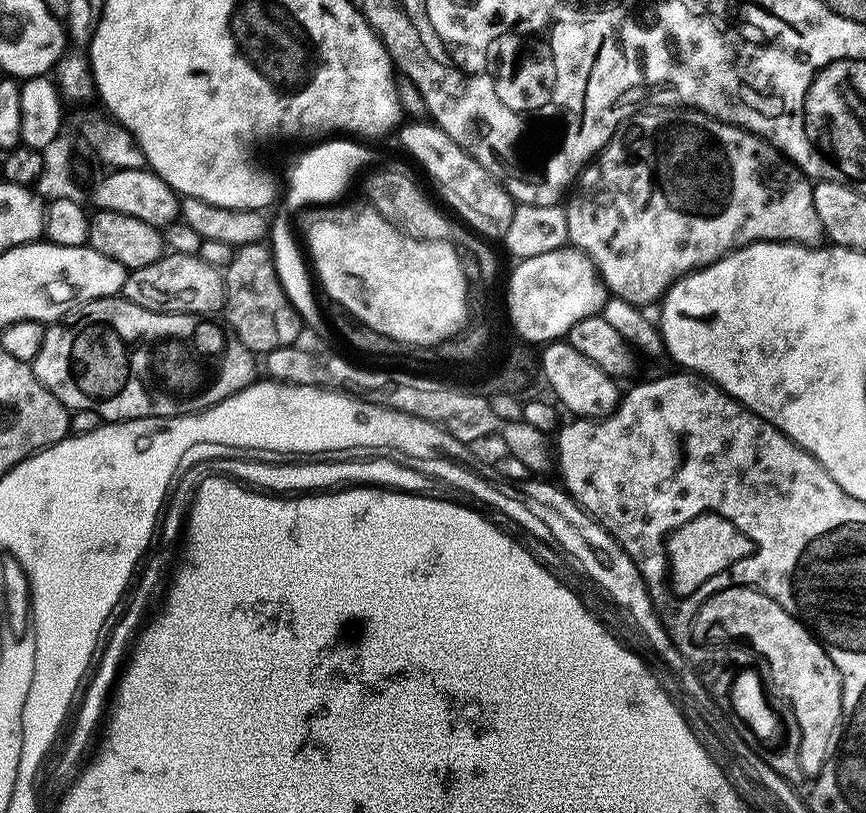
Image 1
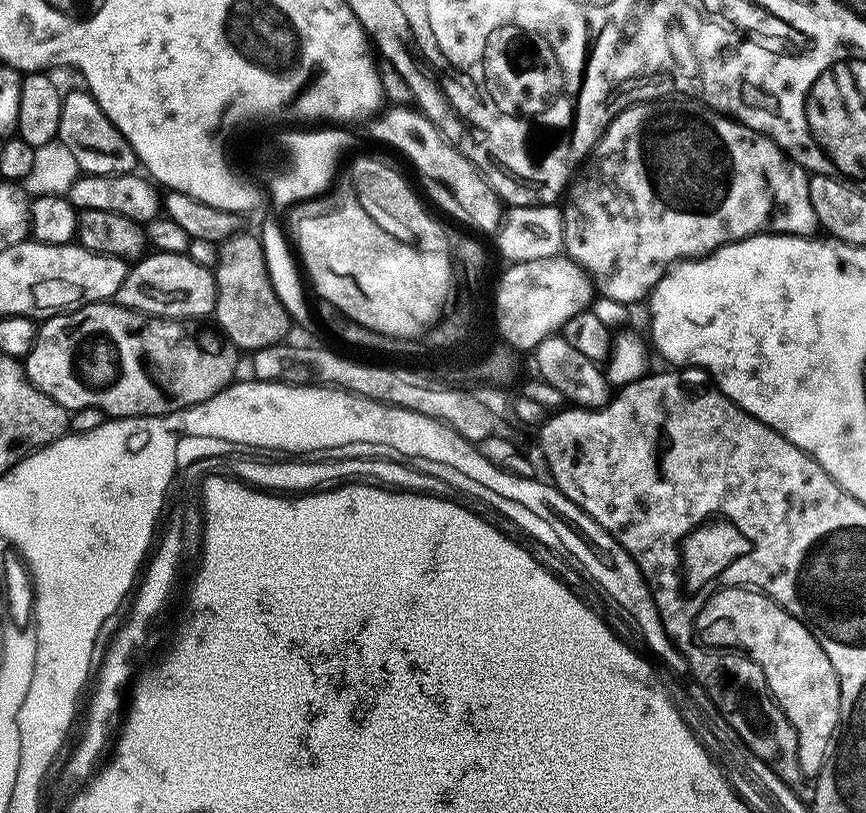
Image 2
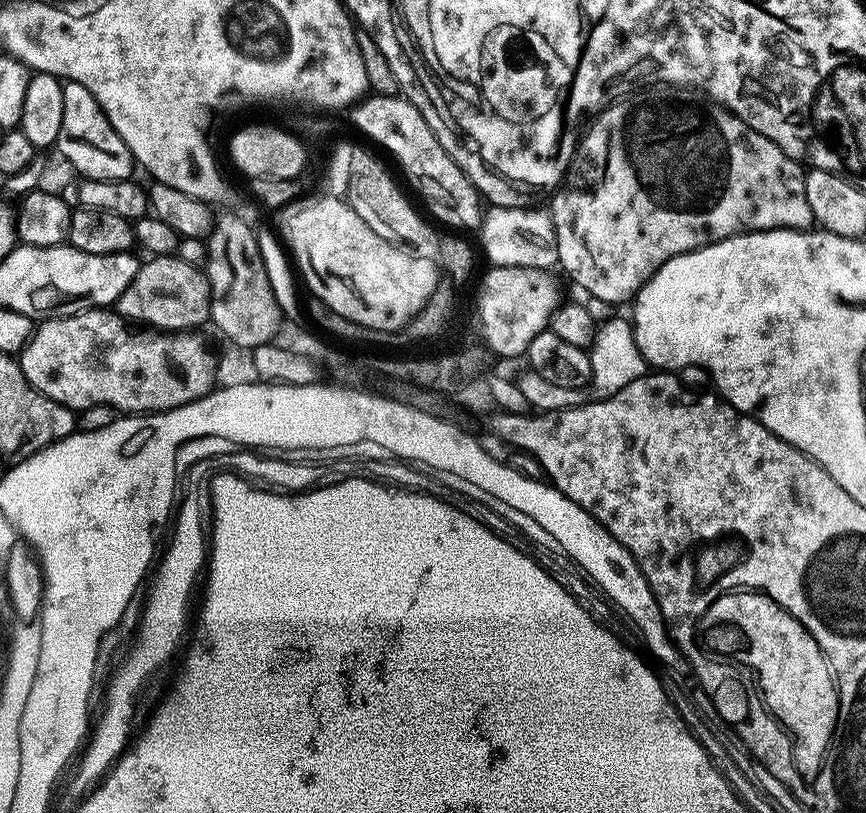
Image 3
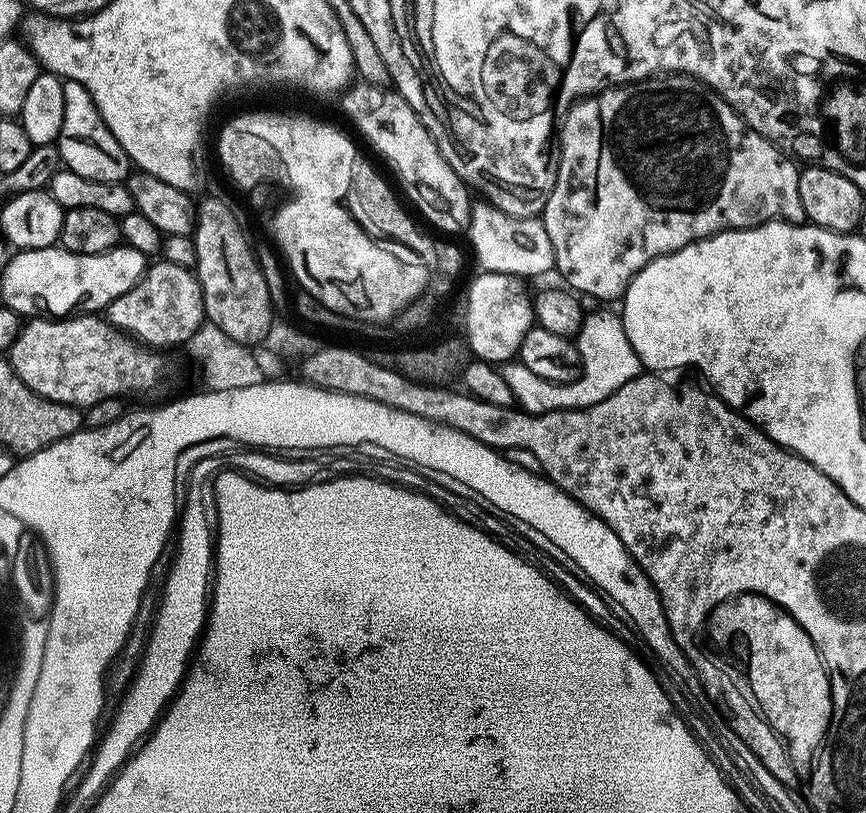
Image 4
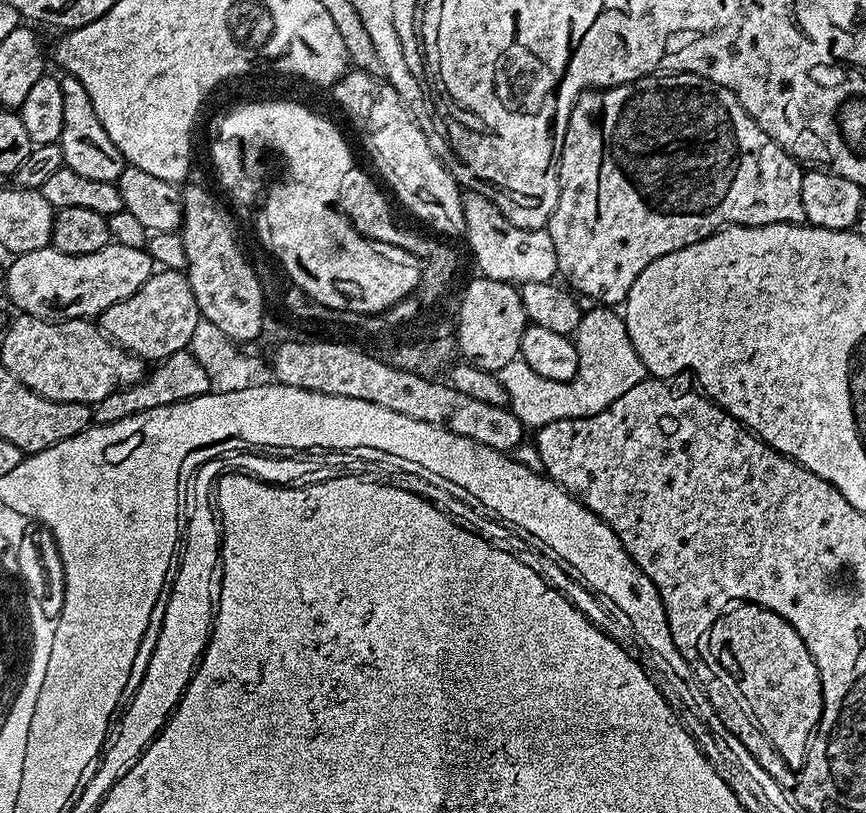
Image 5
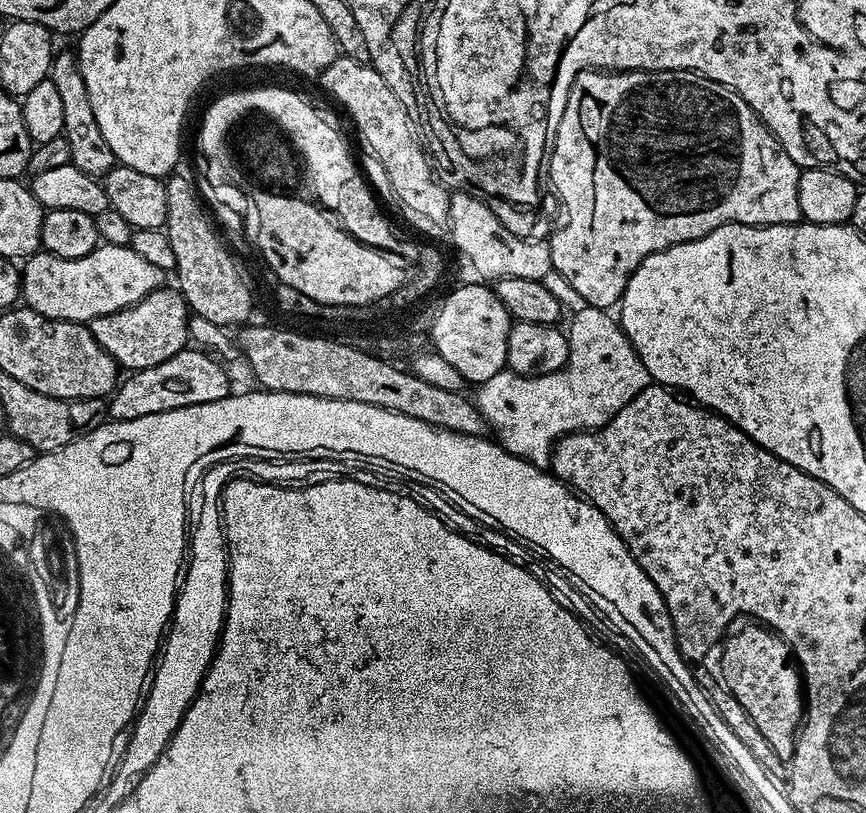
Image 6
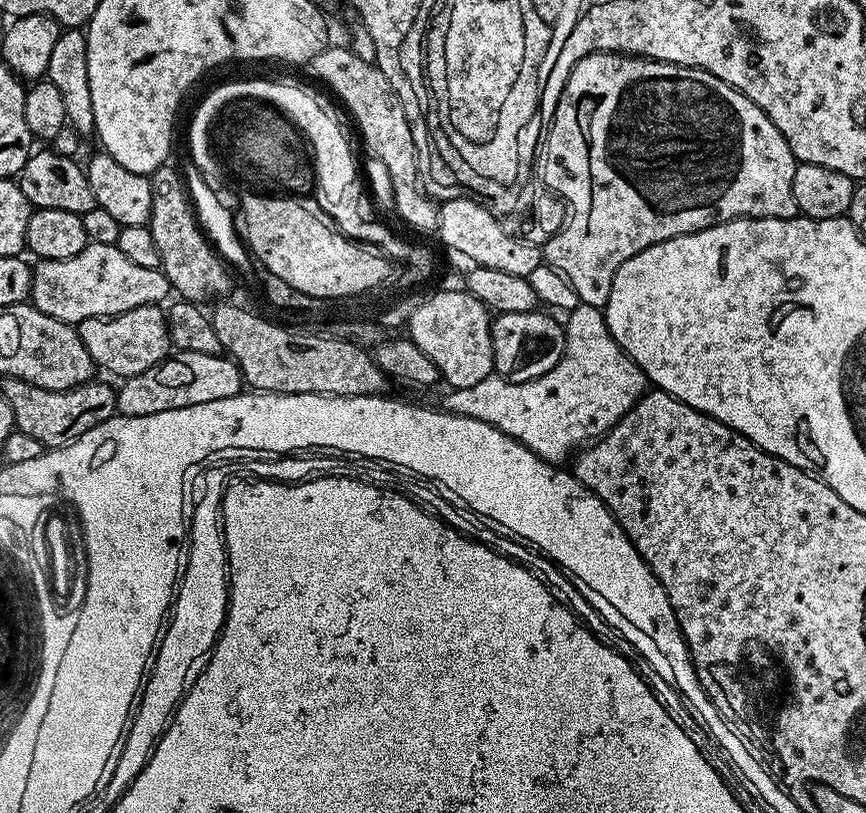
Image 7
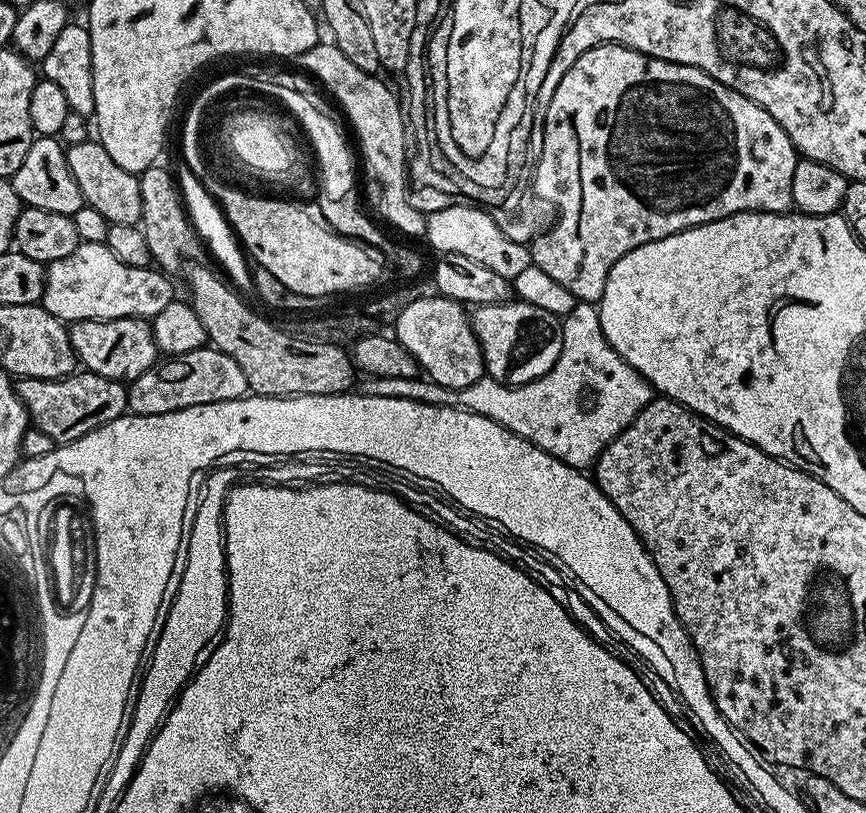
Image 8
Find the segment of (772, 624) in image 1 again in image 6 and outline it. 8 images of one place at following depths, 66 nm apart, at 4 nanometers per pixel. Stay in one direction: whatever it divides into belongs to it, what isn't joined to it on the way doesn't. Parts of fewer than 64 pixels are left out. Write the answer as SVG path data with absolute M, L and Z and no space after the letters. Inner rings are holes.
M773 629L769 631L744 630L738 638L728 642L728 654L734 654L738 664L738 696L746 706L747 716L755 728L770 743L774 752L785 762L794 754L794 734L802 720L804 696L802 680L790 656L787 644ZM734 650L734 652L732 652Z

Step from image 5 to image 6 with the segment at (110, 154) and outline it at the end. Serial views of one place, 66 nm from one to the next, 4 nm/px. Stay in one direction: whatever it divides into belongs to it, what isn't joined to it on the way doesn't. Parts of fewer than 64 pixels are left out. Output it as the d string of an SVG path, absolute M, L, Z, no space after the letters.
M57 51L52 58L50 79L58 86L58 94L62 94L62 114L64 115L63 135L68 136L68 152L71 163L86 174L100 178L112 168L117 167L118 161L114 150L110 150L110 142L106 142L102 130L98 130L98 118L94 118L94 110L90 106L90 94L86 94L86 82L80 73L80 61L77 53Z

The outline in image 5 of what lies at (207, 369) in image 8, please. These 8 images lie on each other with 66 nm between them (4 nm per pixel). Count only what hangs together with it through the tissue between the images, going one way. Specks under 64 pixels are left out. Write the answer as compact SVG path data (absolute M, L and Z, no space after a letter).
M188 350L167 356L165 360L159 361L153 368L156 369L153 372L151 369L140 383L118 390L114 394L106 394L106 398L91 405L92 424L122 422L122 418L130 418L139 412L154 410L158 406L170 406L195 396L204 396L211 389L211 380L207 376L206 370Z

